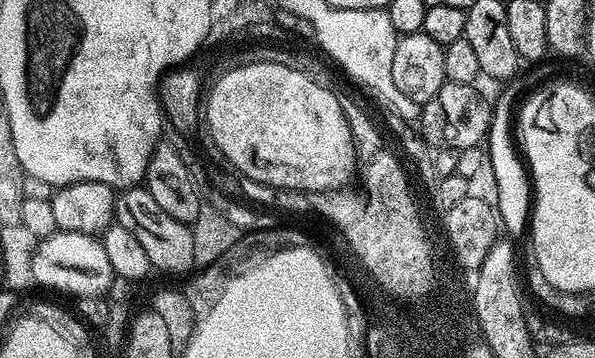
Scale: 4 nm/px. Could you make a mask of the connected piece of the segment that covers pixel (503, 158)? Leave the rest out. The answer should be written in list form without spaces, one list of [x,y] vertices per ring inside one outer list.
[[[549,61],[537,62],[528,70],[524,77],[523,75],[511,78],[501,89],[502,93],[499,95],[497,101],[493,102],[490,118],[490,127],[487,133],[486,159],[488,162],[488,169],[492,171],[494,179],[494,187],[496,189],[496,199],[494,198],[494,206],[499,222],[502,221],[507,233],[511,238],[518,239],[527,232],[529,226],[529,218],[532,212],[533,204],[533,188],[529,176],[529,170],[517,149],[514,140],[514,114],[516,111],[516,104],[519,99],[527,92],[532,91],[546,82],[555,80],[558,73],[558,67]]]

